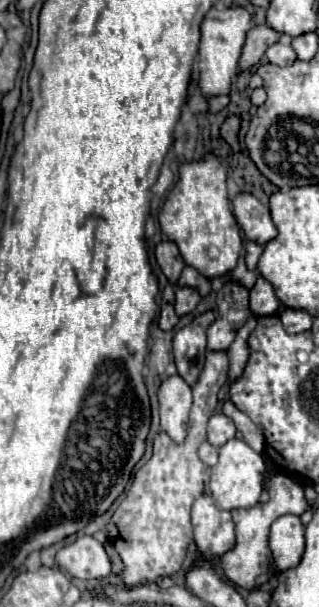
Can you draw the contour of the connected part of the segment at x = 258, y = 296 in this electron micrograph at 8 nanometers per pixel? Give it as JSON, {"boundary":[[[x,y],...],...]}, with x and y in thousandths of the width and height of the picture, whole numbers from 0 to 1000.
{"boundary":[[[818,453],[806,456],[799,473],[787,476],[787,512],[812,522],[868,519],[868,512],[875,512],[875,493],[862,489],[862,476]]]}

